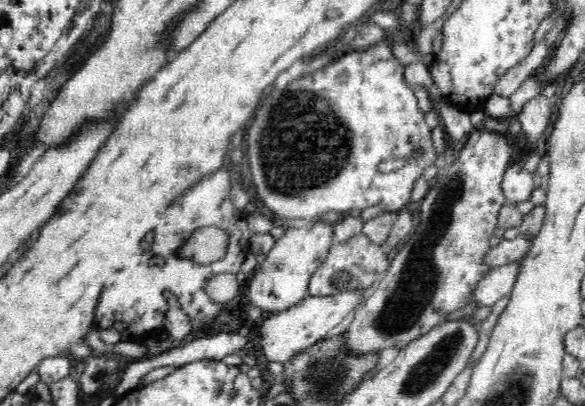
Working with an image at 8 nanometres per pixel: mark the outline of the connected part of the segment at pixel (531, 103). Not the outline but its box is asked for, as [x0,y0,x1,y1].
[518,91,552,146]

